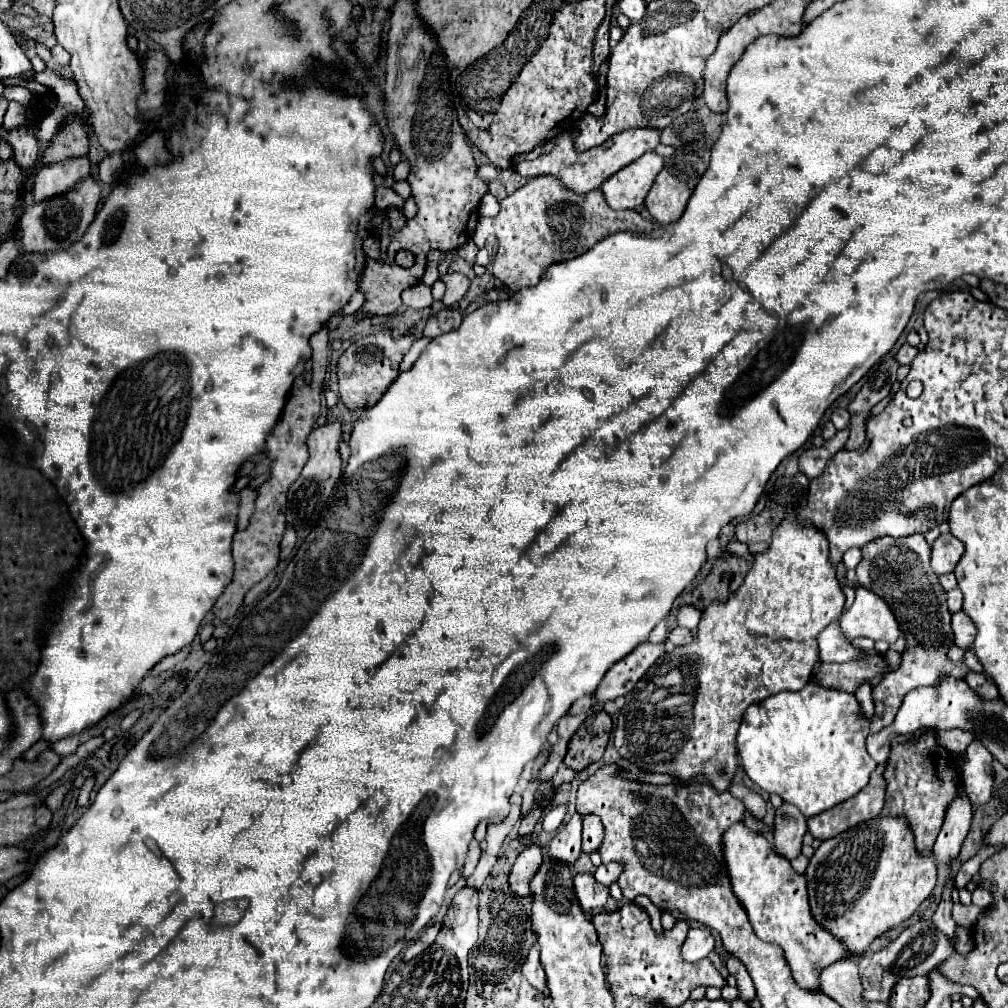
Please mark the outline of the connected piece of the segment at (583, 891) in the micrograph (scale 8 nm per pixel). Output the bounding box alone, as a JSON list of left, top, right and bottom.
[574,872,608,914]

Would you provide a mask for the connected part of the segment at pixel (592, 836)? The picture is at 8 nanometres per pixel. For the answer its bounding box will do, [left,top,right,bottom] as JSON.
[582,814,604,854]

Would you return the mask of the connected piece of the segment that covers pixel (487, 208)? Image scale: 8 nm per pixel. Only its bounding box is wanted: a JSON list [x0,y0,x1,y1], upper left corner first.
[480,194,500,216]

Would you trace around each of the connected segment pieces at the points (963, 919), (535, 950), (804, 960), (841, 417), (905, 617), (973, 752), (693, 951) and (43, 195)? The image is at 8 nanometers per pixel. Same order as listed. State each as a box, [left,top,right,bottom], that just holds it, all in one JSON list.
[[952,902,984,928],[520,944,546,990],[724,822,868,992],[832,408,850,430],[856,536,968,732],[962,740,992,804],[682,928,714,962],[34,156,92,202]]

